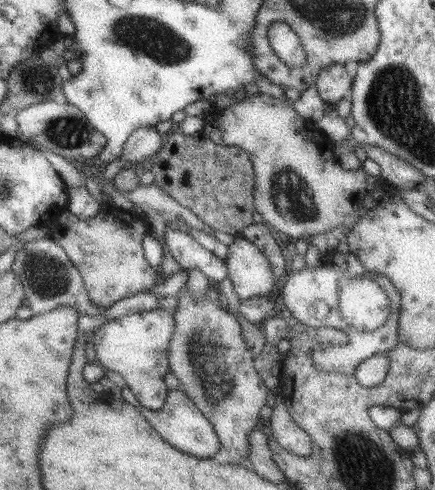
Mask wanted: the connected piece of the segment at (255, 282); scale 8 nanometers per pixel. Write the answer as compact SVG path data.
M236 237L227 246L228 278L233 291L239 300L246 300L253 296L265 296L273 289L275 283L281 282L271 271L268 259L243 237Z

